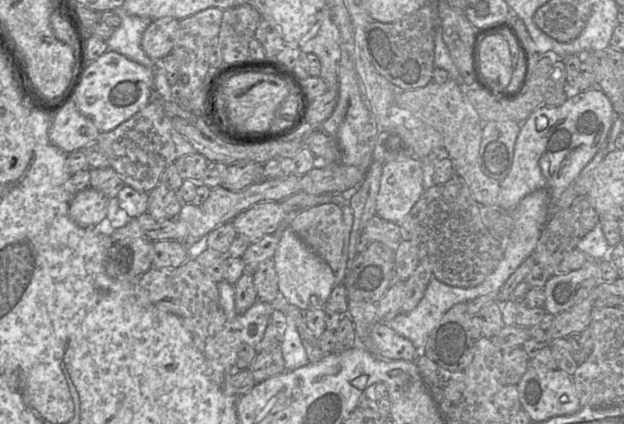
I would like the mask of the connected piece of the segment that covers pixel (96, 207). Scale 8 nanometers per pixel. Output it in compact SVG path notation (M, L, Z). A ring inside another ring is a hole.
M89 186L73 196L69 216L81 227L96 226L106 218L109 202L109 198Z

